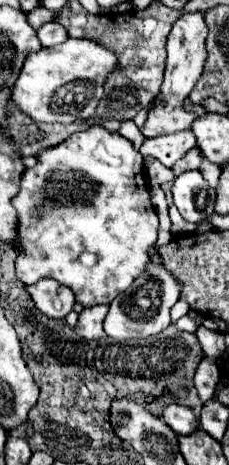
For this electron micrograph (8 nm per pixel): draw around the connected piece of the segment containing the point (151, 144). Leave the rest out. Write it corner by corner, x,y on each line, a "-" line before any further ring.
179,131
163,137
145,139
139,151
141,155
153,157
161,161
165,167
171,167
177,159
181,159
193,147
195,147
195,135
191,131

